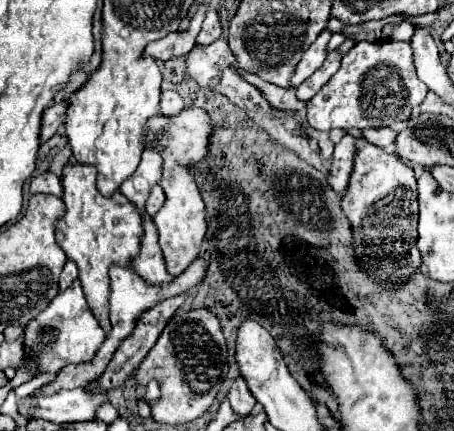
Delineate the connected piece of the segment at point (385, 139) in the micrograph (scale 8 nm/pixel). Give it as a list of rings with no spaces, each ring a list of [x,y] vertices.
[[[377,128],[377,130],[361,130],[363,138],[379,148],[387,148],[393,144],[393,138],[397,136],[397,132],[389,130],[389,128]]]

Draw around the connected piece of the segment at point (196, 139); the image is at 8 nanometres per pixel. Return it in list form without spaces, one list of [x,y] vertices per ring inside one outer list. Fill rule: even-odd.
[[[185,106],[177,116],[163,116],[155,114],[147,122],[145,130],[145,146],[153,144],[157,138],[161,140],[159,154],[163,156],[163,176],[159,180],[159,186],[165,192],[165,206],[153,216],[153,222],[159,230],[159,246],[165,258],[167,272],[171,276],[181,274],[193,258],[199,256],[205,232],[207,232],[207,220],[205,220],[205,204],[201,198],[201,190],[191,174],[191,170],[209,156],[209,138],[213,134],[213,122],[209,122],[209,114],[203,108]]]

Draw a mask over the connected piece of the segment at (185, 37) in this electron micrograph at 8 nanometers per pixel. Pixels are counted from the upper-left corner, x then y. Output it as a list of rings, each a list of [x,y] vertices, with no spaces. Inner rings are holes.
[[[201,4],[199,10],[195,12],[195,16],[191,18],[187,32],[173,32],[173,34],[167,34],[165,38],[161,38],[157,42],[151,42],[145,50],[145,56],[153,56],[157,60],[167,60],[173,56],[189,54],[193,50],[193,46],[197,44],[195,38],[201,30],[201,22],[205,18],[205,12],[207,12],[207,4]]]

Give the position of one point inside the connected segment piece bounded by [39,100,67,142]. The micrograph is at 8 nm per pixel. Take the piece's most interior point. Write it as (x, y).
(53, 117)

